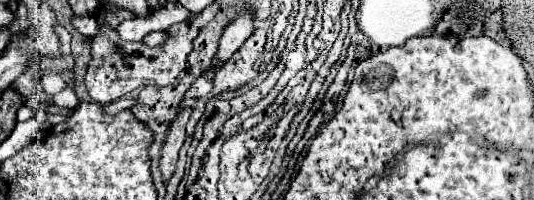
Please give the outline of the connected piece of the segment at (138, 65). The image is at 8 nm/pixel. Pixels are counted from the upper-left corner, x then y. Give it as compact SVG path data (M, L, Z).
M98 20L98 24L100 32L90 38L90 64L86 70L86 88L94 102L110 104L142 86L170 86L186 68L186 58L192 52L188 24L174 24L174 28L168 28L162 46L154 48L146 46L142 40L126 42L112 26L106 26L106 22Z

